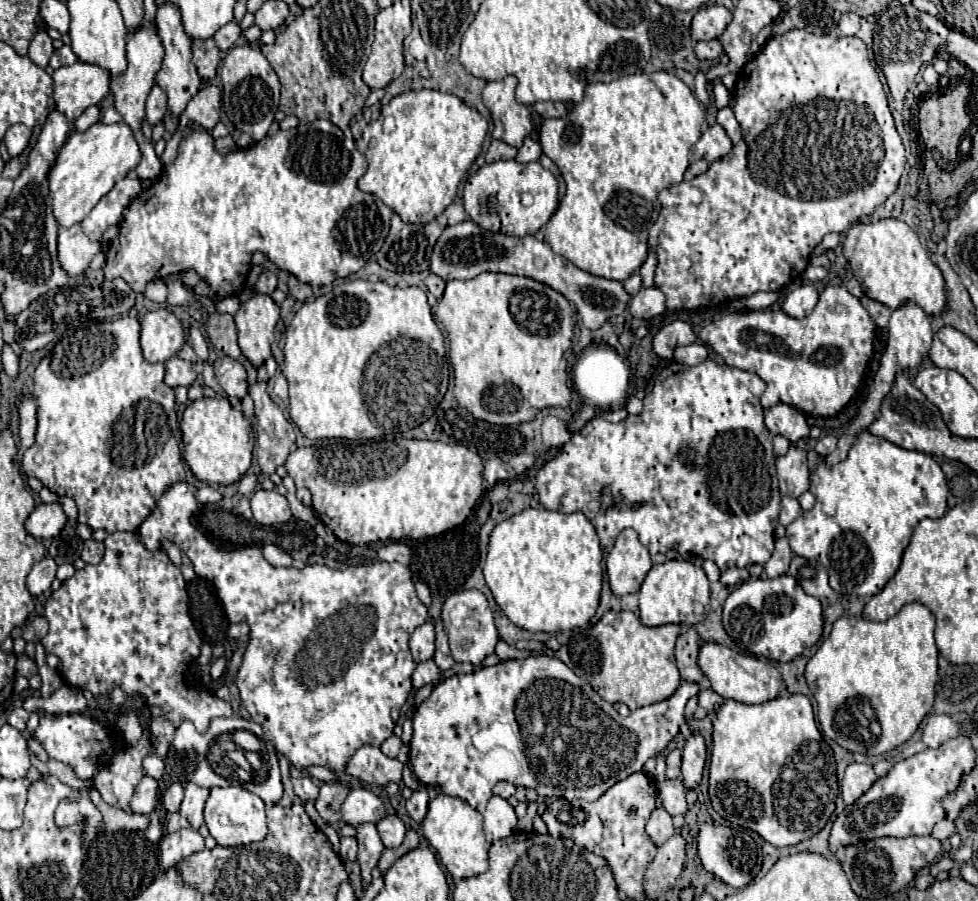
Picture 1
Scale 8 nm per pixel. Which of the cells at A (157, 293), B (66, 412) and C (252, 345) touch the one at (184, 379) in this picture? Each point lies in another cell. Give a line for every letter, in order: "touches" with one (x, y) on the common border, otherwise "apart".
A: apart
B: touches (164, 377)
C: apart

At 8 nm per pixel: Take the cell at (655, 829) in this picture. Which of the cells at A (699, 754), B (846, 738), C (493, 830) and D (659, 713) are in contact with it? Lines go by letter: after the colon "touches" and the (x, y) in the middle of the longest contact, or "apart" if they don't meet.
A: apart
B: apart
C: apart
D: apart

